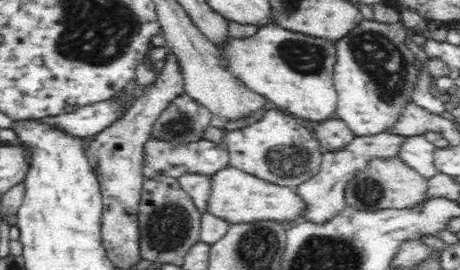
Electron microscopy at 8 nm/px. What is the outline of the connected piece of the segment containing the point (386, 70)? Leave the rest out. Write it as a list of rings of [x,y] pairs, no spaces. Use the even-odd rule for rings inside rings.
[[[363,20],[348,35],[334,42],[337,53],[336,64],[333,67],[333,83],[337,92],[336,119],[342,120],[356,137],[392,133],[392,128],[402,118],[404,107],[412,103],[416,58],[405,43],[407,41],[407,28],[402,23],[380,24]]]

